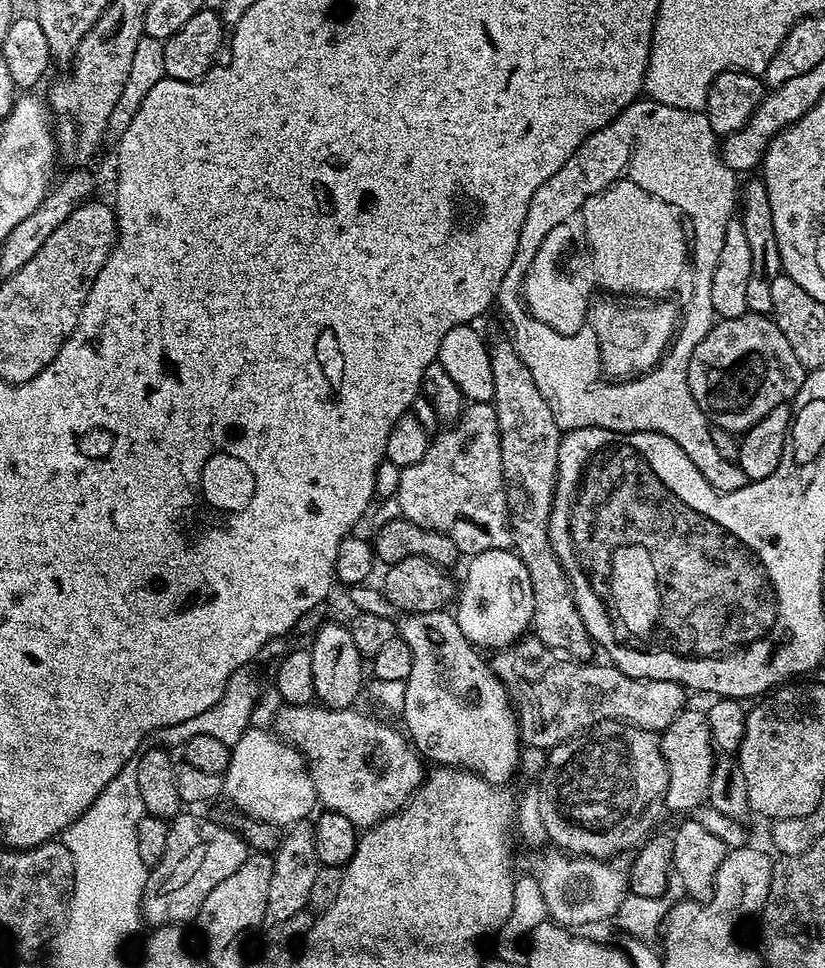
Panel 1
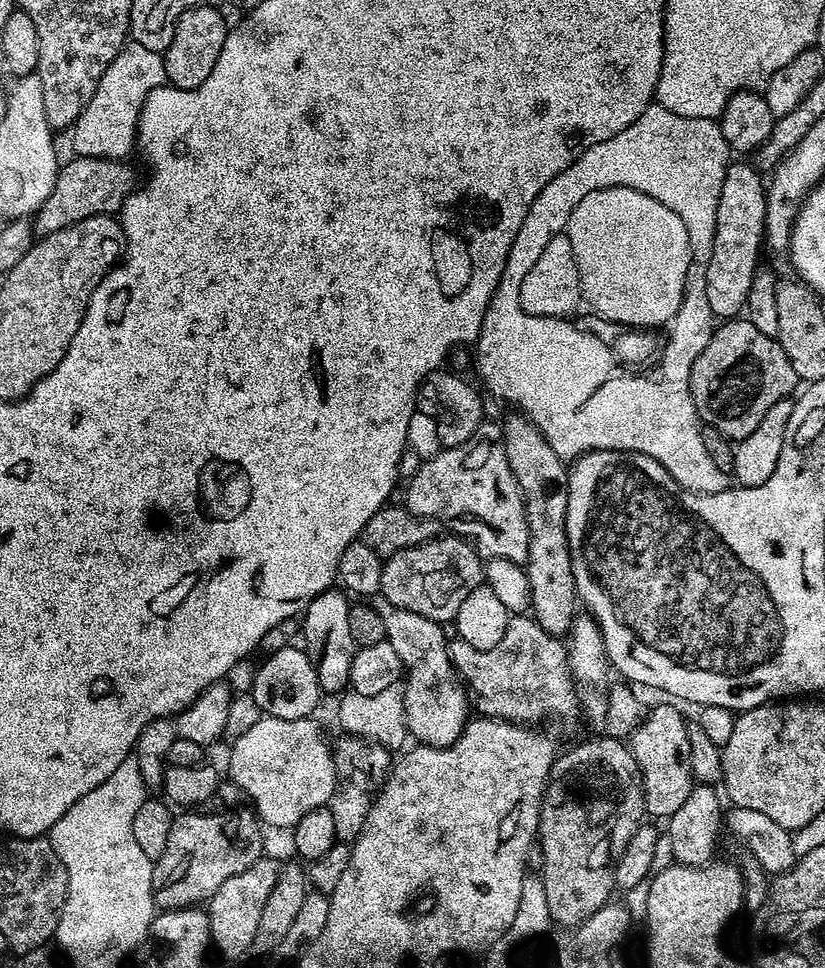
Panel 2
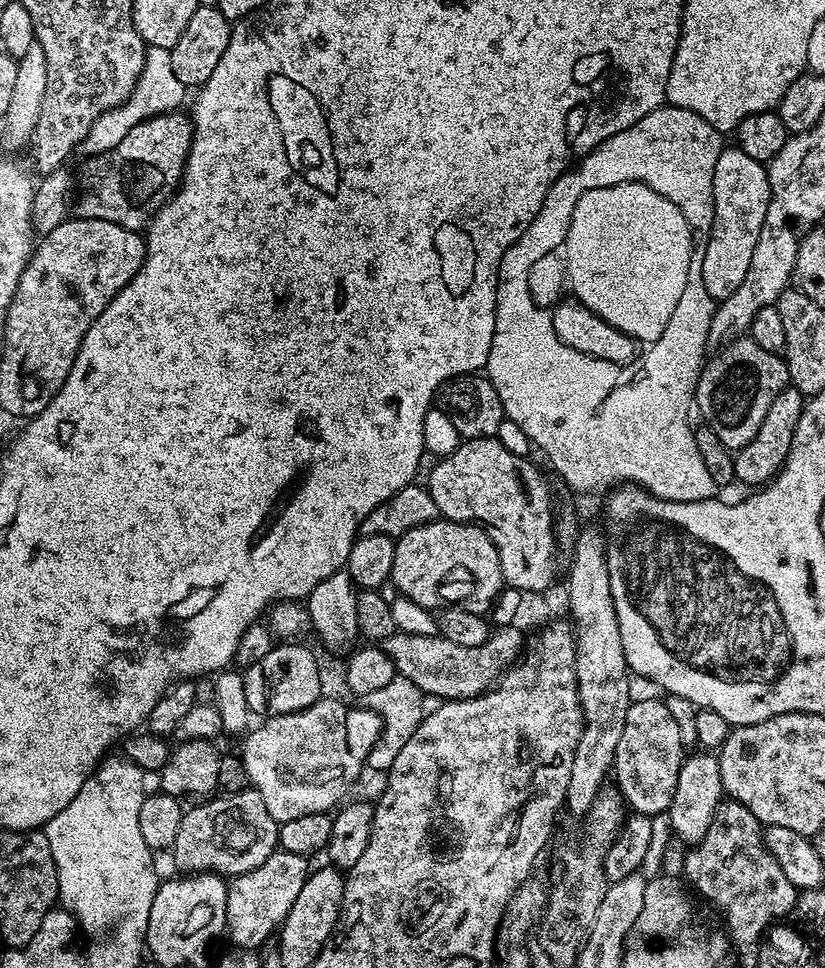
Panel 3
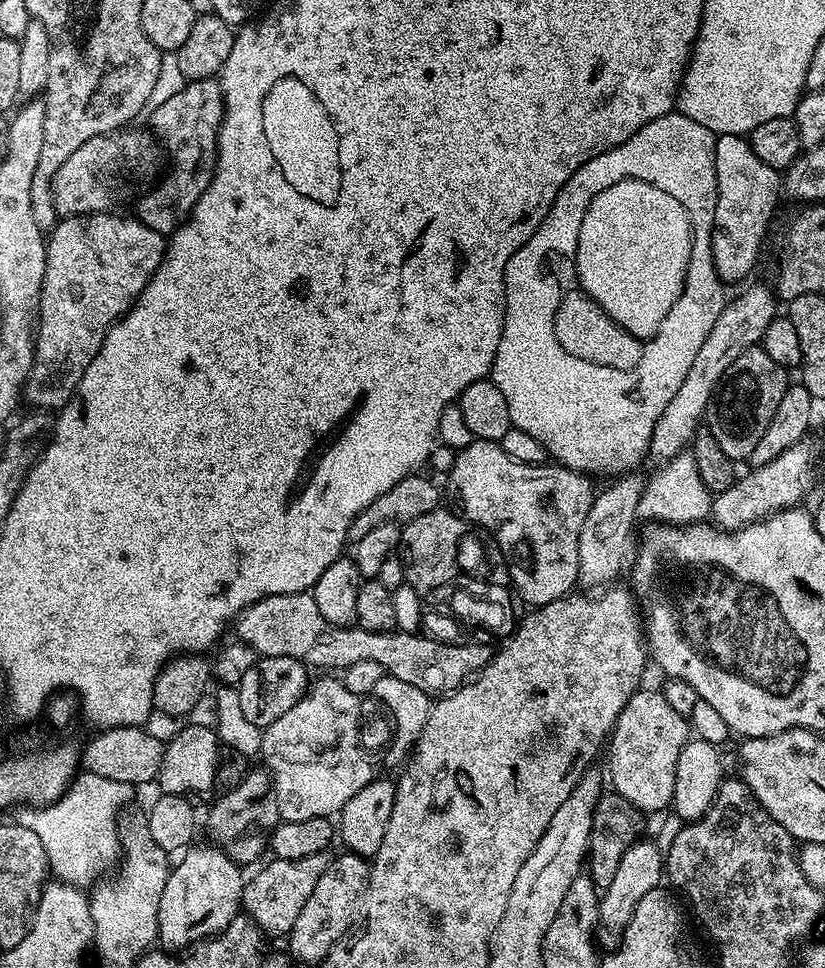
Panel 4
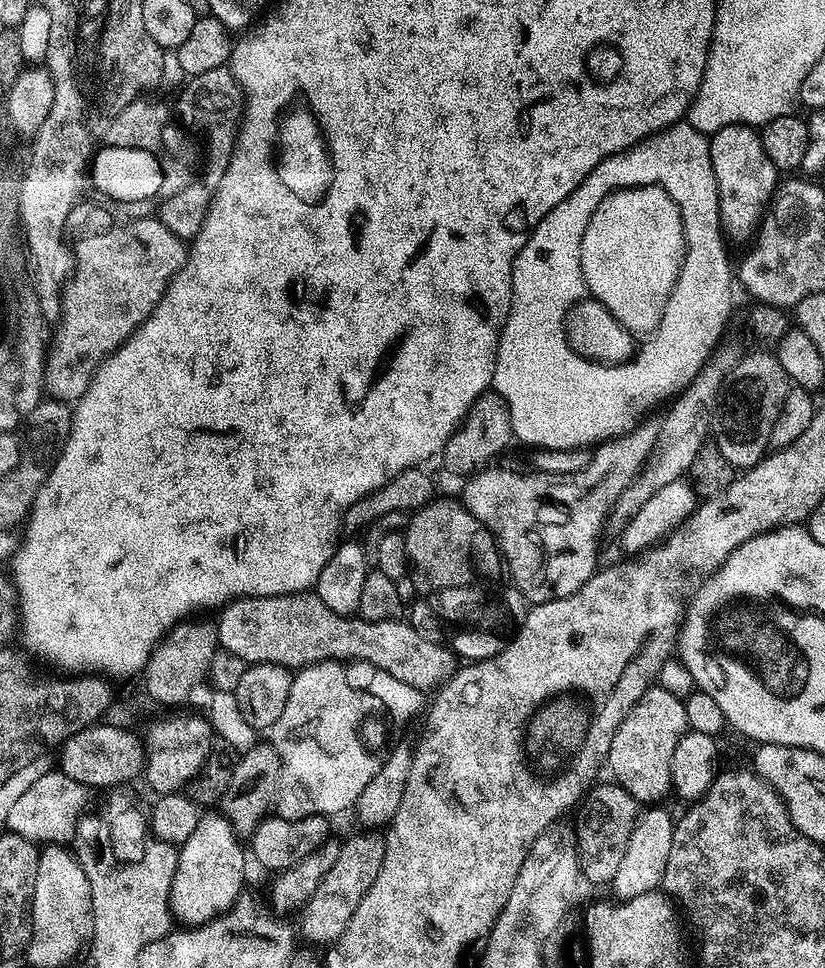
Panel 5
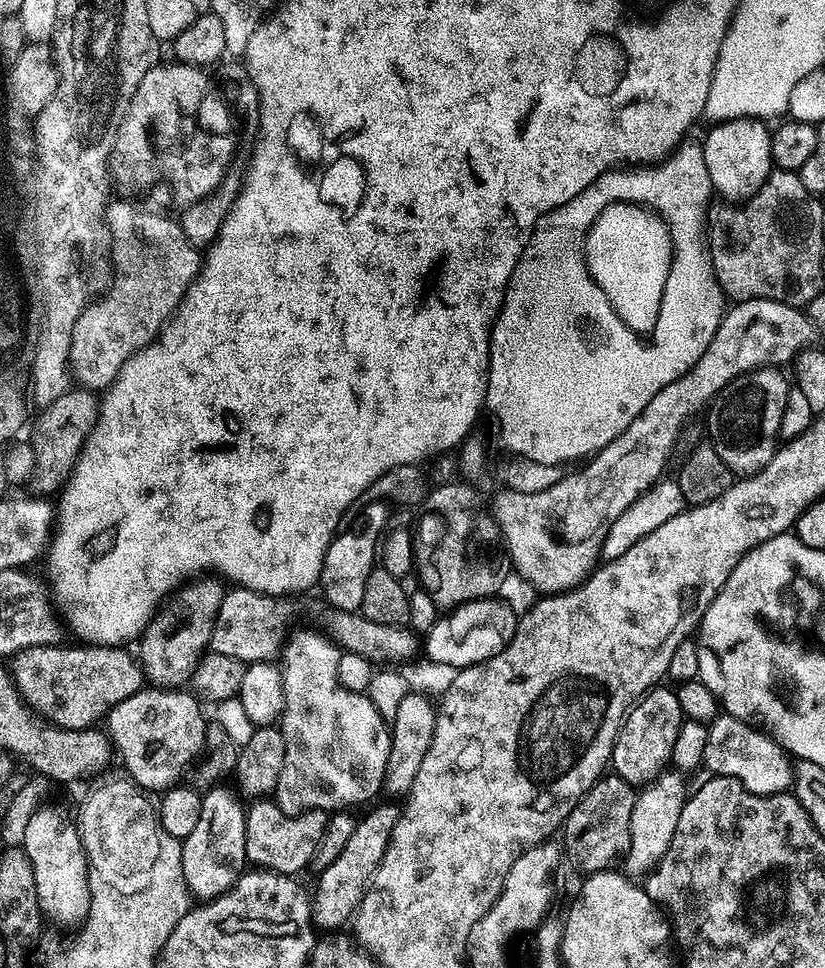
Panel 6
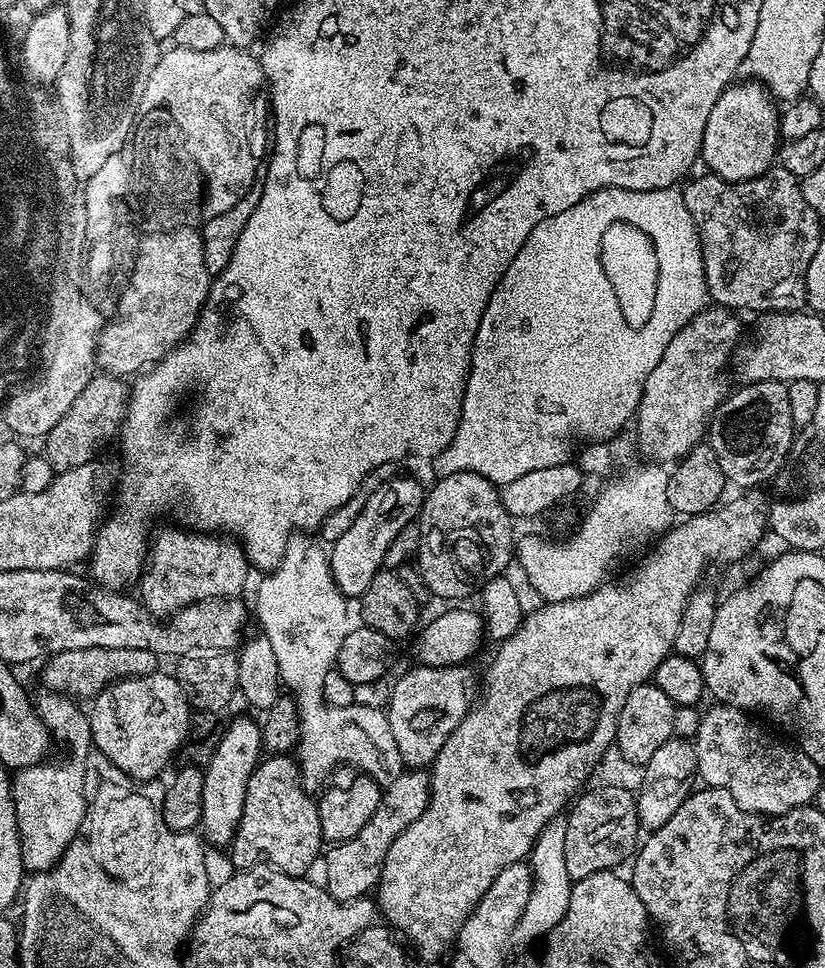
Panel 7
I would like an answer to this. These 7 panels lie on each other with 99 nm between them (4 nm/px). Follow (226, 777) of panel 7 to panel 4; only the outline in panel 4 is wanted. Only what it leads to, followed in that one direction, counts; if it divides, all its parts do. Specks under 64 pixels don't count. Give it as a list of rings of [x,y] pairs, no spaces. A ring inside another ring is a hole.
[[[192,846],[187,849],[179,857],[180,865],[173,867],[171,871],[168,873],[168,877],[166,878],[166,886],[162,890],[162,898],[158,902],[158,940],[161,945],[165,949],[168,950],[188,950],[191,949],[193,946],[200,943],[201,940],[206,940],[211,937],[218,935],[220,932],[223,932],[224,929],[230,926],[230,922],[235,920],[238,913],[241,911],[242,908],[242,897],[244,895],[244,886],[246,883],[246,876],[243,872],[241,865],[235,864],[222,849],[215,847],[215,846],[207,846],[208,848],[196,848],[197,846]]]

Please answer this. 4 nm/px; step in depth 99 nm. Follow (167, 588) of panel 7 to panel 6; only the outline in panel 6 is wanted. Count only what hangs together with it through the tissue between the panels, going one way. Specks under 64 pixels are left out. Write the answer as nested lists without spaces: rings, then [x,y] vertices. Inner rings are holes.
[[[212,574],[201,576],[204,576],[201,580],[190,581],[189,579],[181,583],[163,601],[162,607],[148,621],[148,625],[138,637],[140,667],[144,669],[145,677],[153,685],[164,688],[187,685],[197,661],[209,647],[208,631],[211,629],[216,607],[220,605],[224,597],[226,584],[223,579]]]

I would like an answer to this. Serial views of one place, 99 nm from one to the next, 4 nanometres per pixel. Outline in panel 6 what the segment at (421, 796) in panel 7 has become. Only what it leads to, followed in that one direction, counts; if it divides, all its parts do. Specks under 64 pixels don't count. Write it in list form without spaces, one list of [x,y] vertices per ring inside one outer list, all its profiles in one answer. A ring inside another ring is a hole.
[[[396,802],[388,803],[392,804],[377,803],[375,806],[372,806],[377,806],[377,808],[369,807],[367,809],[369,812],[364,817],[361,815],[357,819],[354,826],[354,834],[346,841],[342,854],[338,854],[338,858],[334,858],[334,862],[330,862],[330,866],[319,869],[320,881],[316,884],[316,896],[314,892],[314,899],[312,900],[312,921],[317,929],[340,930],[345,927],[343,924],[347,920],[349,923],[355,917],[356,910],[364,897],[364,892],[369,884],[372,883],[372,876],[376,873],[376,867],[382,862],[382,854],[386,854],[386,846],[390,842],[390,834],[394,830],[394,826],[398,826],[401,805]]]

